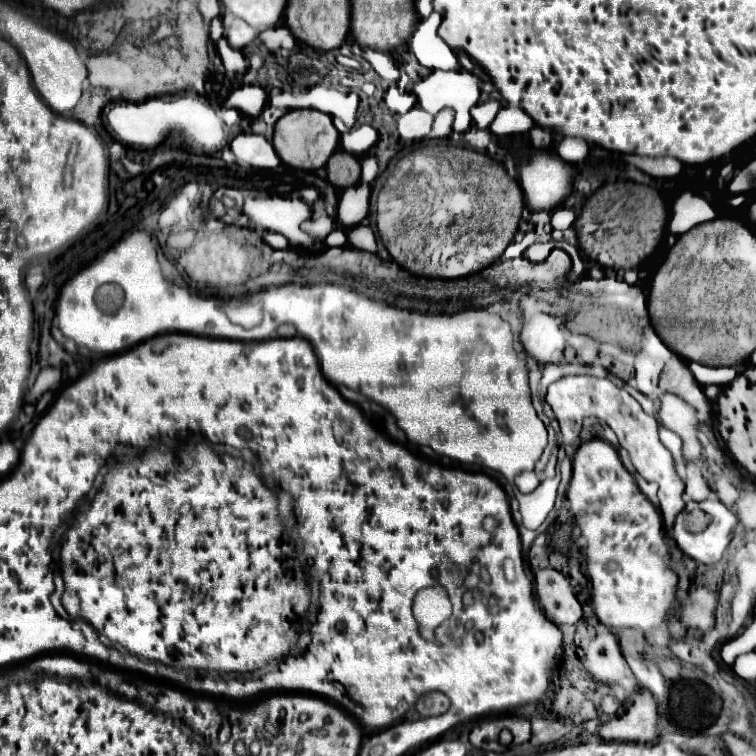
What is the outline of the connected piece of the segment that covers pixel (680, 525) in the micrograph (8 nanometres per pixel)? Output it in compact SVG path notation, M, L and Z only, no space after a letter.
M706 500L700 504L690 502L688 506L696 506L696 512L690 512L690 508L686 508L676 516L674 540L682 548L682 552L688 554L692 560L700 564L716 564L722 558L722 552L726 550L726 546L730 544L732 532L738 526L738 516L730 512L720 500L716 502Z

